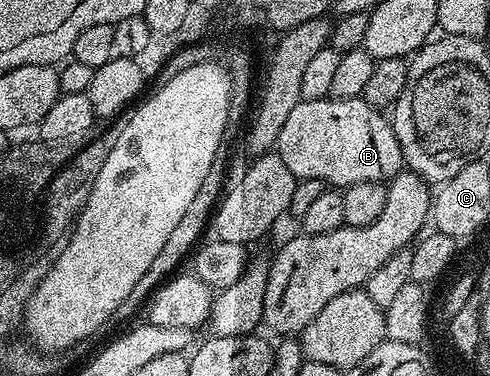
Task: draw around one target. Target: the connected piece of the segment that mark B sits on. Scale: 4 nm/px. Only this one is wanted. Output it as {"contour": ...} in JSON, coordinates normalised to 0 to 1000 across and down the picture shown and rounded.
{"contour":[[[741,258],[733,263],[622,263],[584,311],[576,354],[567,354],[561,399],[576,418],[584,449],[602,465],[606,479],[657,476],[663,489],[686,503],[700,503],[737,487],[763,481],[790,489],[814,465],[827,441],[812,364],[804,364],[794,309],[782,293],[759,285]]]}

